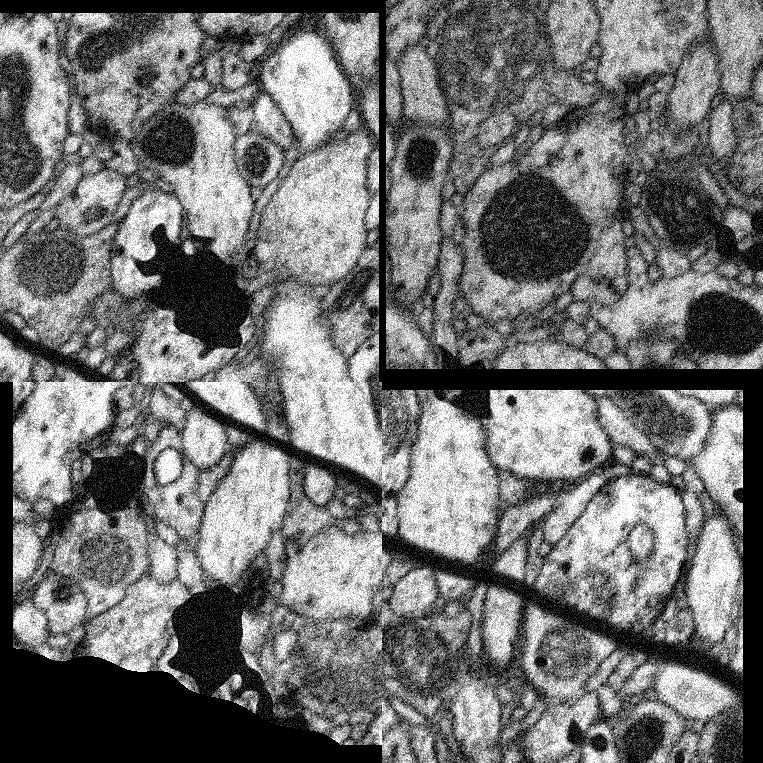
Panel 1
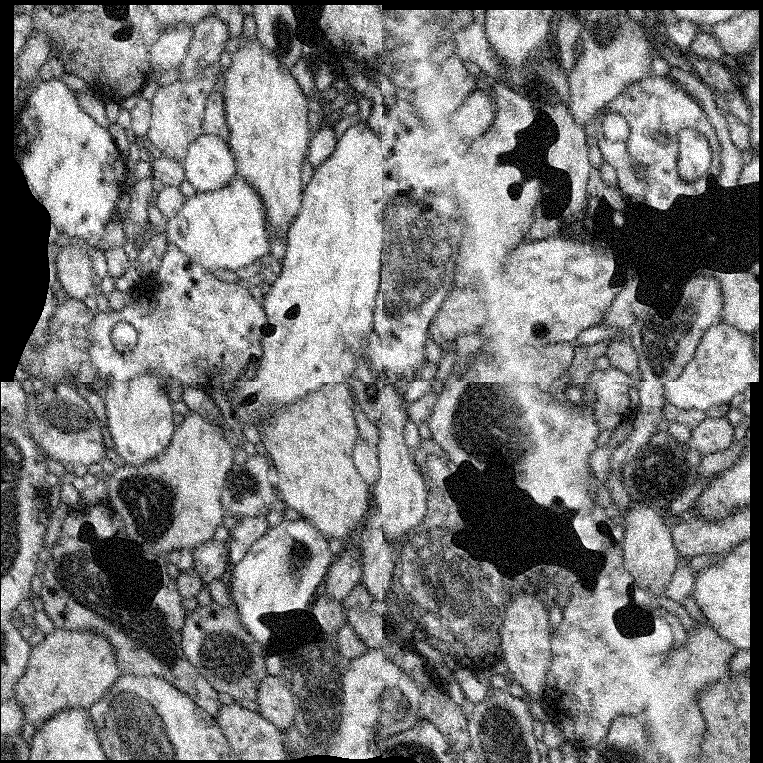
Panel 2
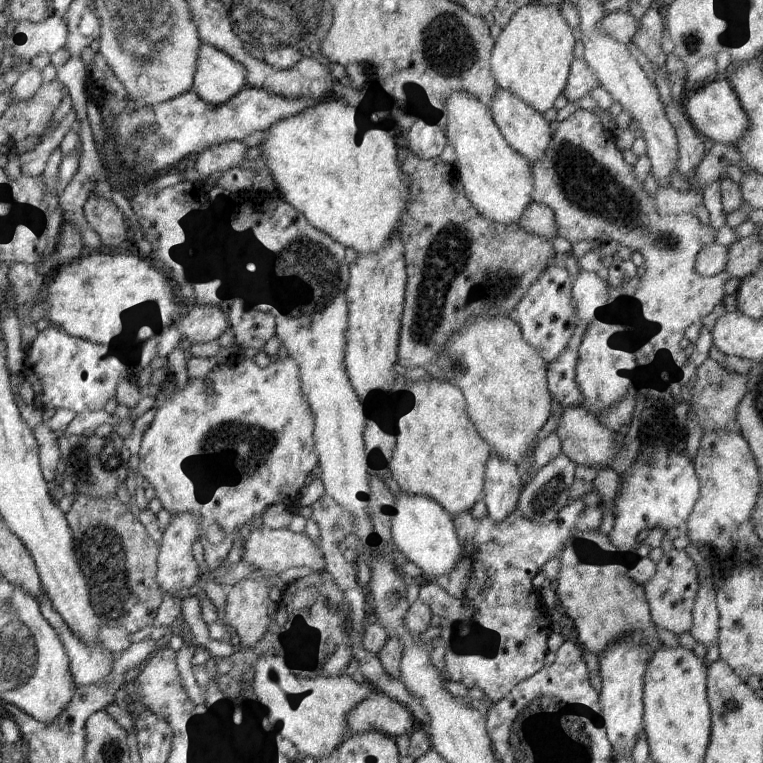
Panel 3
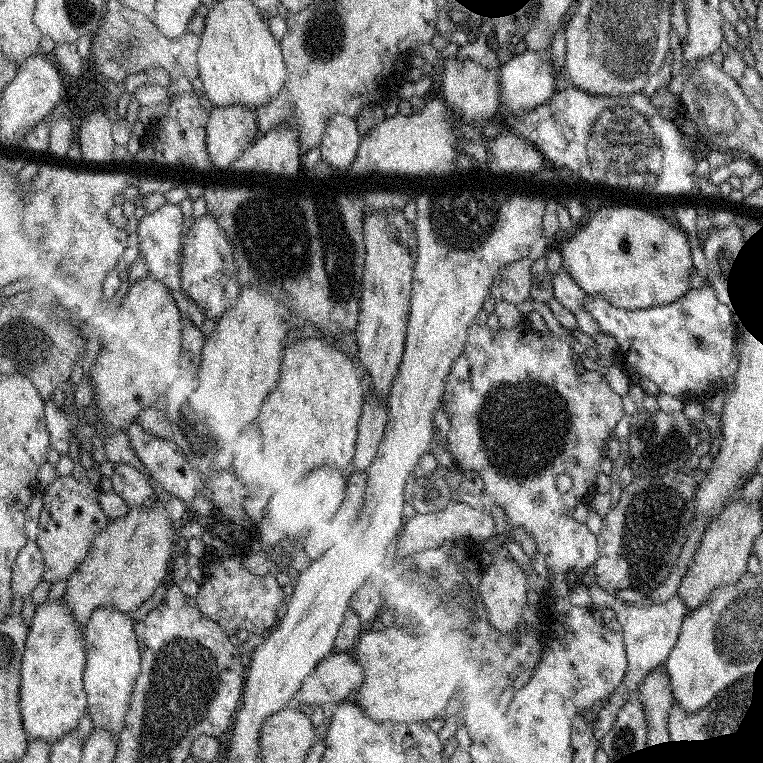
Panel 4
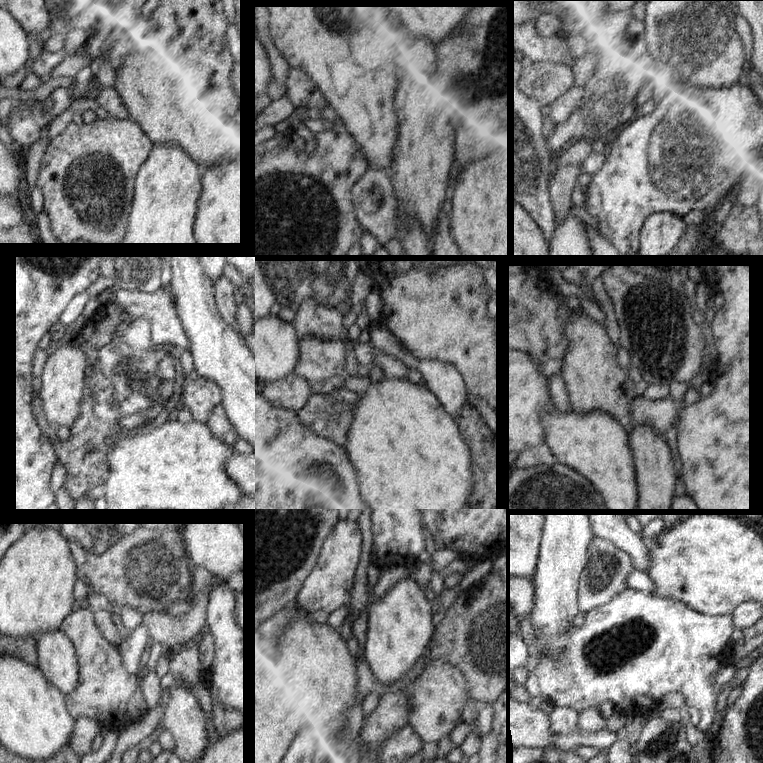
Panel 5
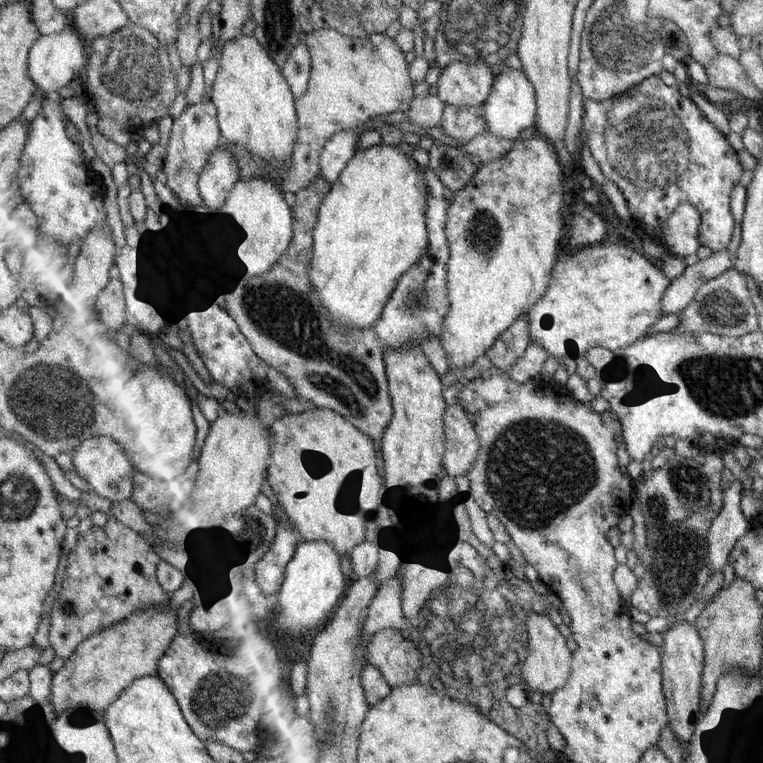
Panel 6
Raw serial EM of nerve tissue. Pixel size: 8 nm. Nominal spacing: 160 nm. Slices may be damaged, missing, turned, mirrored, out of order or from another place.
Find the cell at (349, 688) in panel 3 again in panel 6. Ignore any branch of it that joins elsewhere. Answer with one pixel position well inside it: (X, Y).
(414, 731)

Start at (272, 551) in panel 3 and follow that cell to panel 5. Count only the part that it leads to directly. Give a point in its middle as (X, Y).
(158, 308)

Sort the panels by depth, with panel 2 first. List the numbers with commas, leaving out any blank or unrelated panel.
2, 1, 6, 5, 4, 3

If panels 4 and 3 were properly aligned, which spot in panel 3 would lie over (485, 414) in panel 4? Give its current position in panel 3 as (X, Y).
(274, 453)

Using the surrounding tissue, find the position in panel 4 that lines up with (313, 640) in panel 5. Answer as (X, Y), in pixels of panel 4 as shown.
(228, 356)

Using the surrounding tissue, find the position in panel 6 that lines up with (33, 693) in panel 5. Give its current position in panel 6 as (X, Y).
(258, 191)

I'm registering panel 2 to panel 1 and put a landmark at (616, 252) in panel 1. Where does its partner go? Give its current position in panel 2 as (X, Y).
(600, 422)

